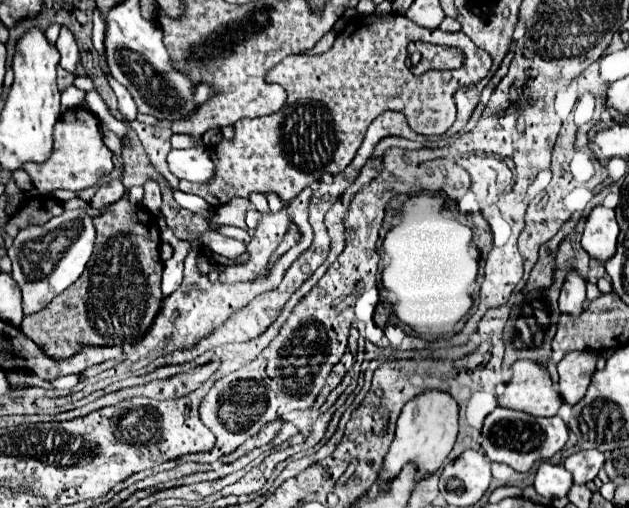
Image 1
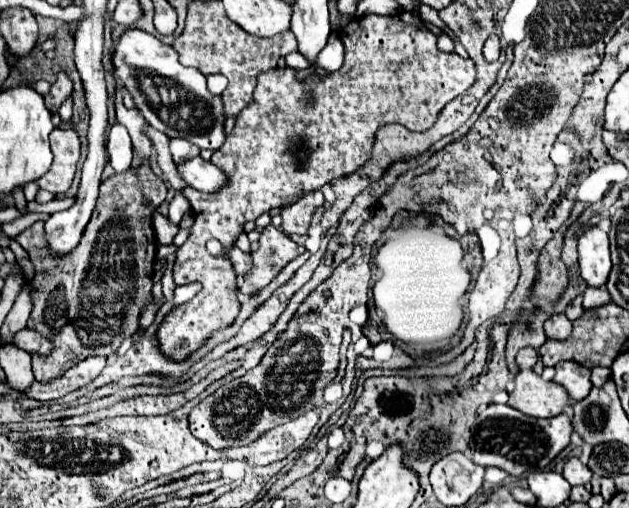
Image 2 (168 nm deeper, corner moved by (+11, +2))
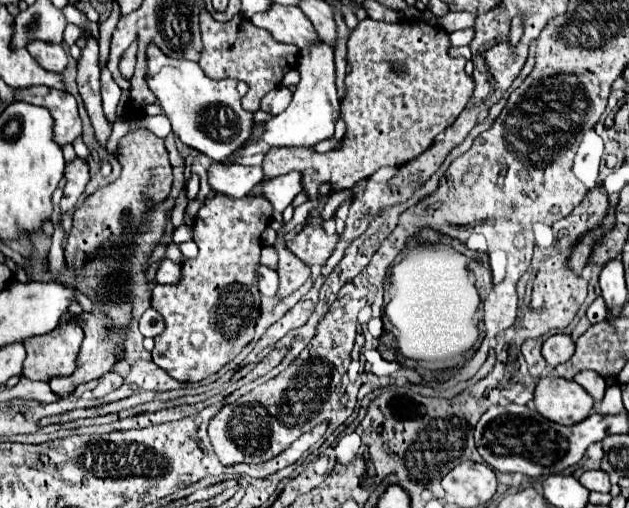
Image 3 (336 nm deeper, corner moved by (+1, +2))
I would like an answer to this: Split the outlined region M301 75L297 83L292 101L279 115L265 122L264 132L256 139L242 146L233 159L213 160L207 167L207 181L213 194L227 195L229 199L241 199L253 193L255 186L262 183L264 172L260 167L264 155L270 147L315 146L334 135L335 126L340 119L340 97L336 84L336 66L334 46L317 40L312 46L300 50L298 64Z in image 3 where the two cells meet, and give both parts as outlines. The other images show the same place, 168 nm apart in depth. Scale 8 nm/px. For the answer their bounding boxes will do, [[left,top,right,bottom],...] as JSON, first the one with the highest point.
[[231,40,340,166],[206,160,264,199]]

